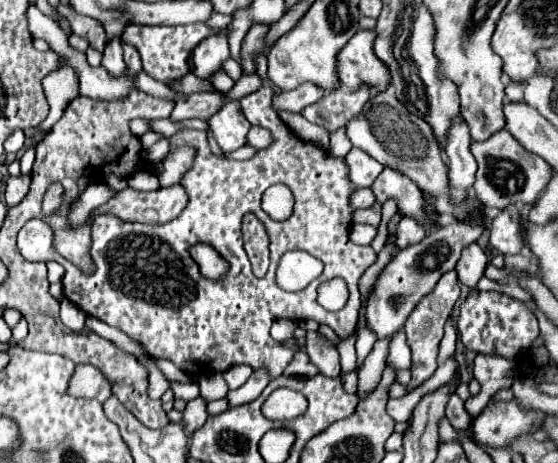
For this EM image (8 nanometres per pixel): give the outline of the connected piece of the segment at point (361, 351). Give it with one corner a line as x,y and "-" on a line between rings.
362,308
362,316
360,316
360,328
358,328
358,342
356,342
356,356
358,356
358,368
362,368
364,358
372,352
374,346
374,336
370,336
370,332
366,332
366,320
364,320
364,308

